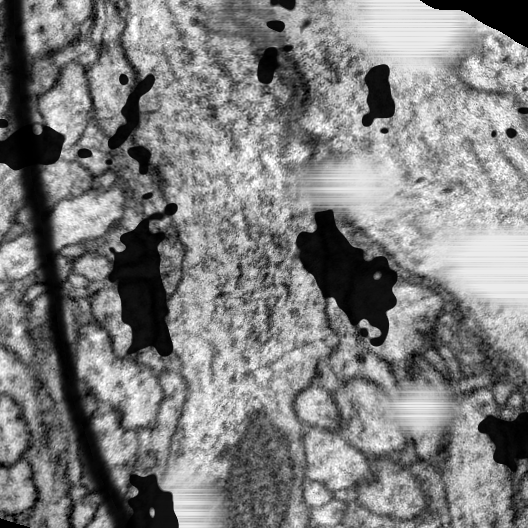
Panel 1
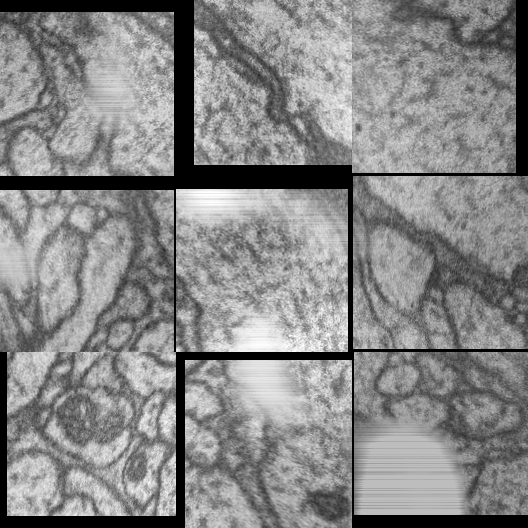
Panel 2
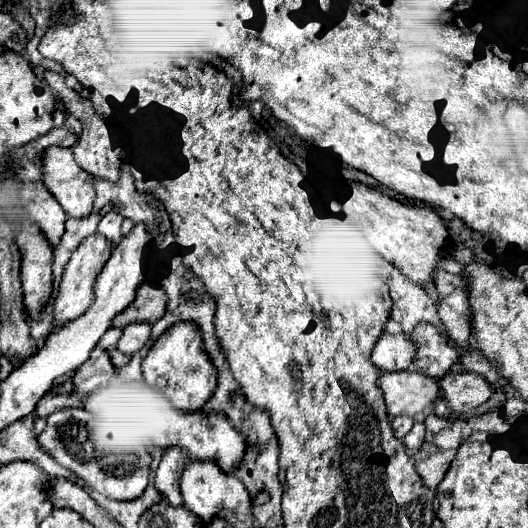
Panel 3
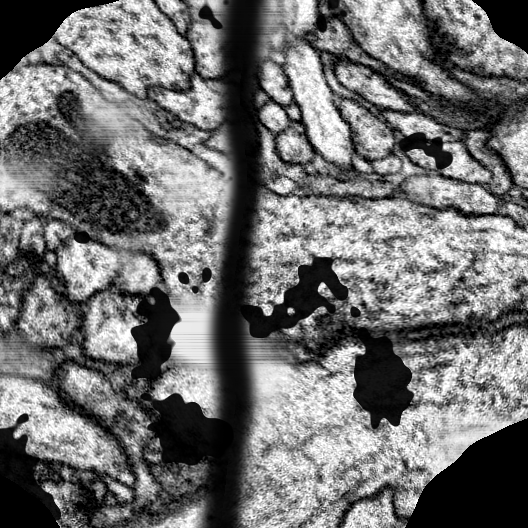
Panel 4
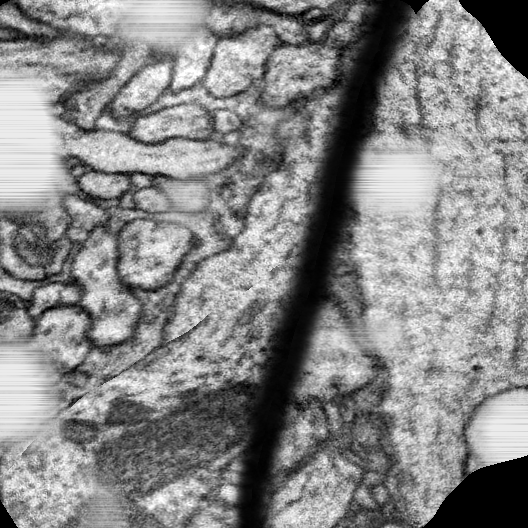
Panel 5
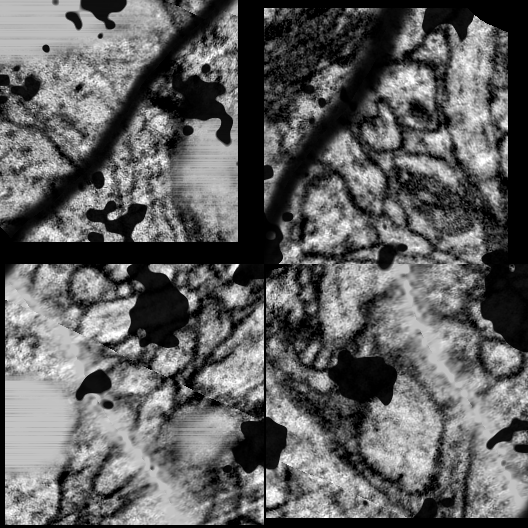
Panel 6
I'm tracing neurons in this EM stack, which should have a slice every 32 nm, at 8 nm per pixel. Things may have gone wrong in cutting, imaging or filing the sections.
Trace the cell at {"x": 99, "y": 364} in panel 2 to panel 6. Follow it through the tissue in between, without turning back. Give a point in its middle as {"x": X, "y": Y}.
{"x": 394, "y": 233}

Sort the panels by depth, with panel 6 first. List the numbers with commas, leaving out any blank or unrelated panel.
6, 4, 1, 5, 3, 2

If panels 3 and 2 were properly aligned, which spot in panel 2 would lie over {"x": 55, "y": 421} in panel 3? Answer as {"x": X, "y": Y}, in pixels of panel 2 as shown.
{"x": 61, "y": 405}

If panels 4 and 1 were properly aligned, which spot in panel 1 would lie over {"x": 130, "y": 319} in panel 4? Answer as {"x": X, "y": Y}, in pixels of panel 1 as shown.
{"x": 352, "y": 400}

